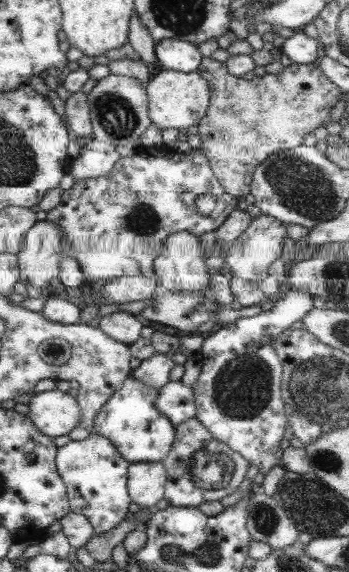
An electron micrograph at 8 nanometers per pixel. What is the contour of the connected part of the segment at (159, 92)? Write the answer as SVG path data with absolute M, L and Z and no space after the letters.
M162 69L144 88L148 102L148 121L158 130L188 128L188 126L196 124L196 120L204 117L210 105L209 84L196 71L183 74L179 71Z

